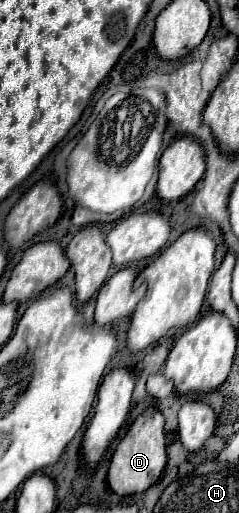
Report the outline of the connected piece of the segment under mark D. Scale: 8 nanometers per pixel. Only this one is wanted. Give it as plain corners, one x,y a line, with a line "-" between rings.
149,406
133,420
127,434
121,438
121,442
117,444
111,456
109,470
107,470
109,488
121,496
147,490
153,482
159,480
165,468
165,462
167,462
165,448
167,448
167,440
165,440
165,430
163,430
163,414
155,406

